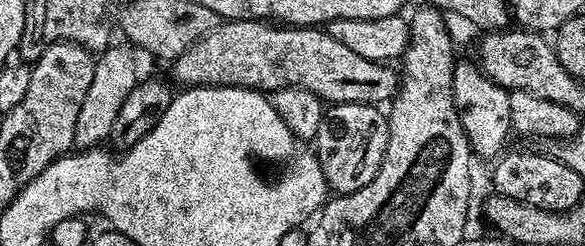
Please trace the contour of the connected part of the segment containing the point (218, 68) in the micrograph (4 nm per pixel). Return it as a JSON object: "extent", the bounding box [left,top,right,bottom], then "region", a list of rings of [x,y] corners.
{"extent":[173,19,400,105],"region":[[[261,19],[230,20],[219,23],[218,29],[201,40],[195,48],[188,49],[184,55],[173,61],[174,76],[182,86],[201,86],[203,84],[237,84],[243,88],[271,90],[282,88],[292,82],[316,94],[319,100],[335,104],[385,105],[393,101],[400,91],[400,76],[394,73],[389,63],[378,63],[361,57],[354,49],[349,49],[342,41],[330,37],[321,27],[274,26]]]}

